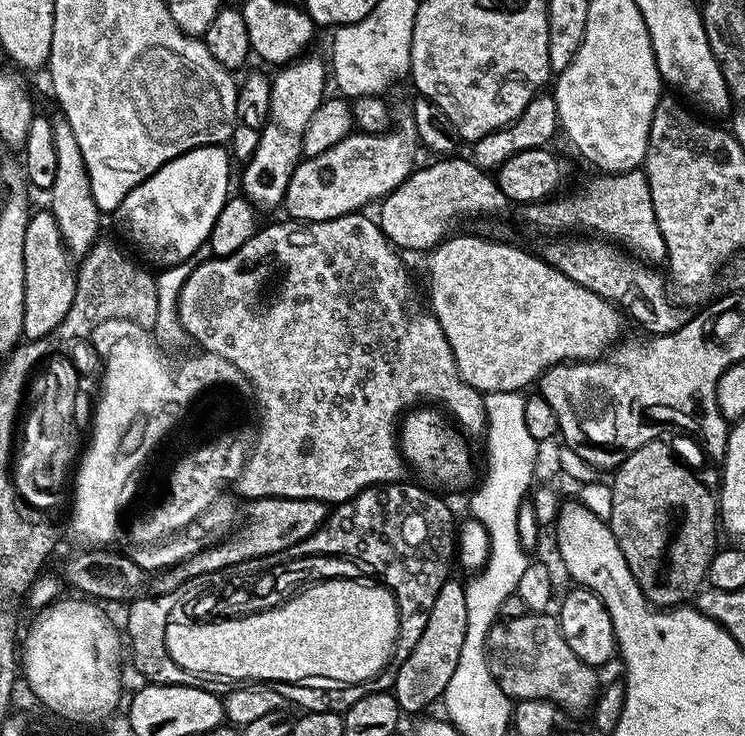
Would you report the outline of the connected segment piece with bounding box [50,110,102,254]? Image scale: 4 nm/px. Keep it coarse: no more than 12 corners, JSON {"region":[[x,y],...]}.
{"region":[[53,112],[58,174],[50,211],[67,247],[84,254],[101,239],[78,138]]}

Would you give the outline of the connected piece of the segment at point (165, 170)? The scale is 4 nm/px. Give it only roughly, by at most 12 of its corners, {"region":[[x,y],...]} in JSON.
{"region":[[193,148],[120,203],[133,238],[183,263],[230,197],[229,151]]}

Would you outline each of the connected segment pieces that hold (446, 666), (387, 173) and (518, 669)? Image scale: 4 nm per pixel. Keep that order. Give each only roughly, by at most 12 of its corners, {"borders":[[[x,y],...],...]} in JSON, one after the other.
{"borders":[[[465,585],[431,597],[418,646],[399,661],[401,713],[439,701],[466,633]],[[417,132],[343,136],[300,160],[283,211],[367,209],[414,171]],[[559,619],[497,622],[493,678],[513,702],[587,713],[597,669]]]}

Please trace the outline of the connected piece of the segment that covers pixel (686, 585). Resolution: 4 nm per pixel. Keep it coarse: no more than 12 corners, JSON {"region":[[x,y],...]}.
{"region":[[645,440],[606,523],[649,604],[687,605],[718,550],[706,477]]}

